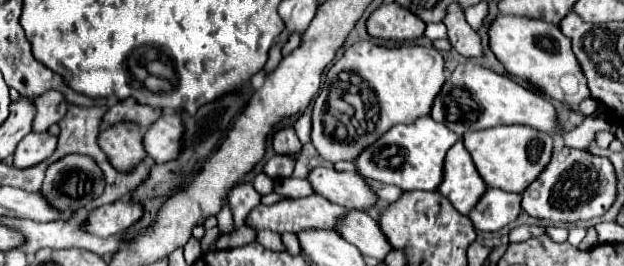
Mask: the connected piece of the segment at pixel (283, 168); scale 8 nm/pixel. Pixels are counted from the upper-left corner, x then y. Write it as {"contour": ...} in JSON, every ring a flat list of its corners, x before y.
{"contour":[[275,155,271,157,265,167,263,167,263,173,277,181,277,179,285,179,285,177,291,177,293,173,293,167,295,167,295,161,289,157,289,155]]}

